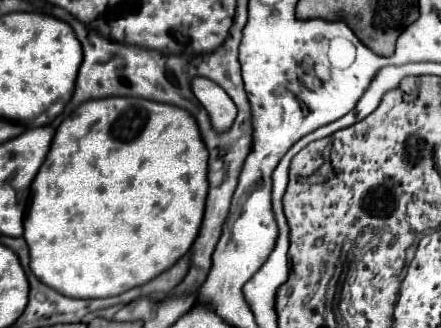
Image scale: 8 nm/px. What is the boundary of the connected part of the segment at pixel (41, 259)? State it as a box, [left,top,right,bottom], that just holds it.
[25,98,207,298]

